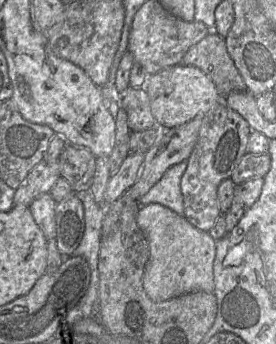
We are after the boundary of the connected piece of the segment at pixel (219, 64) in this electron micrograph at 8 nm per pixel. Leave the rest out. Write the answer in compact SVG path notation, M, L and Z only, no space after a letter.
M209 33L190 47L183 56L181 64L195 66L202 70L213 81L217 92L223 98L232 92L247 90L241 74L227 52L225 38L222 38L218 33Z

